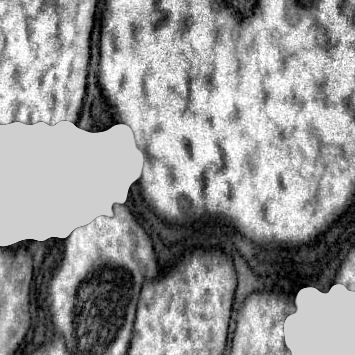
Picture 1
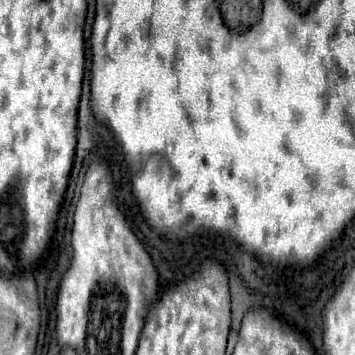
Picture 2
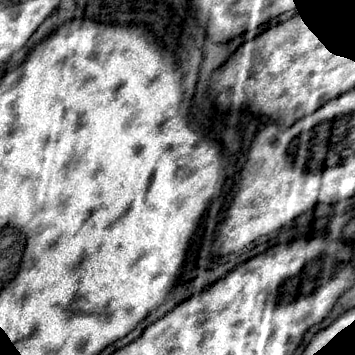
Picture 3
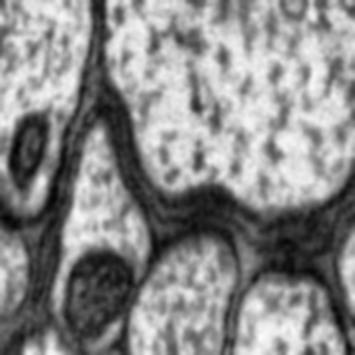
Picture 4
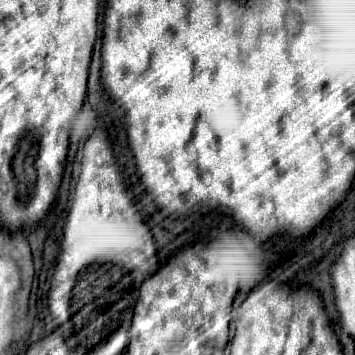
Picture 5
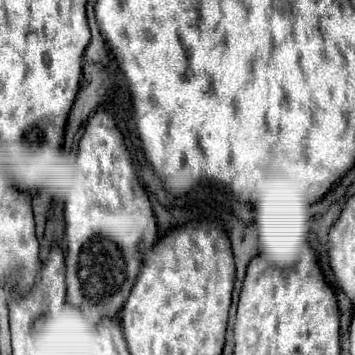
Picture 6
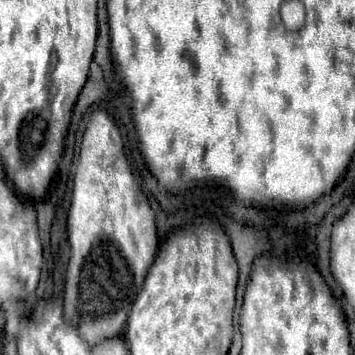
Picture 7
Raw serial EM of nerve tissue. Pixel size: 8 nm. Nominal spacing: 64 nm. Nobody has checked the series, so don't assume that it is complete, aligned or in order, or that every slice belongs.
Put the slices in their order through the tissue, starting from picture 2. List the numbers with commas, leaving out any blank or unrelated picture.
2, 3, 1, 5, 4, 7, 6

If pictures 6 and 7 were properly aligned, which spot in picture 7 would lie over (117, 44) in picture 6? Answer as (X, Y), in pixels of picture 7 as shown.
(122, 40)

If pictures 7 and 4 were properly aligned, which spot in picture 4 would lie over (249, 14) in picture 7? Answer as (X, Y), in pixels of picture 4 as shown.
(251, 12)

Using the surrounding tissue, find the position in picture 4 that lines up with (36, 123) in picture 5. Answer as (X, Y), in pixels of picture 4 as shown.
(35, 122)

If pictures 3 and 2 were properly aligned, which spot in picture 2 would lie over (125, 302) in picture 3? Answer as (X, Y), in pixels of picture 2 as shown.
(119, 51)

